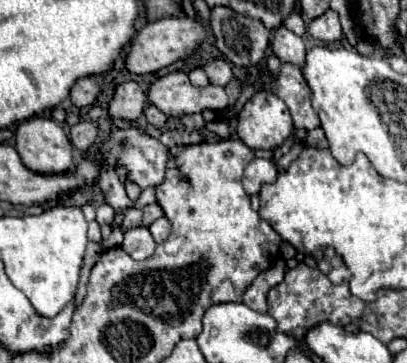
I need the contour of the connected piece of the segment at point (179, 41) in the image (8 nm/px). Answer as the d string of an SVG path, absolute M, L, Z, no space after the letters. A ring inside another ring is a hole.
M161 18L161 20L149 22L133 36L133 40L129 44L129 52L125 56L125 68L131 74L157 72L165 66L175 64L189 50L197 50L203 36L205 36L205 32L203 32L201 22L193 22L189 18Z

